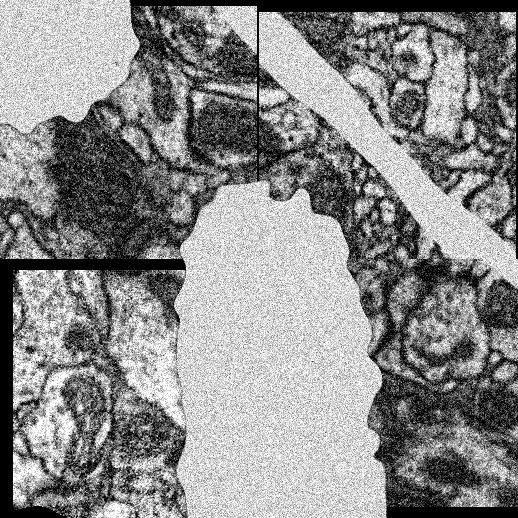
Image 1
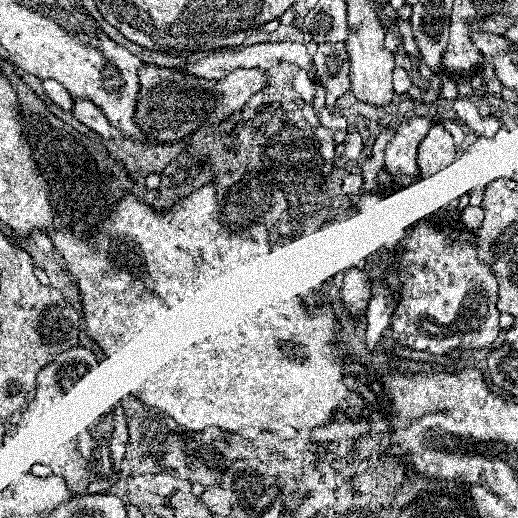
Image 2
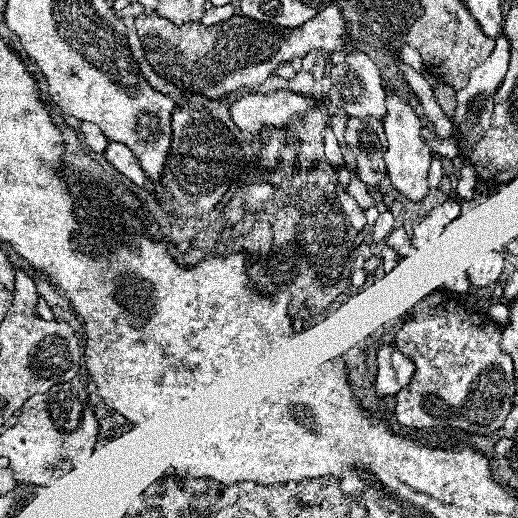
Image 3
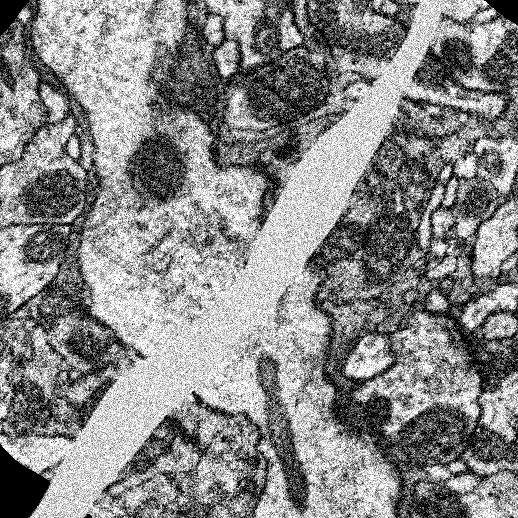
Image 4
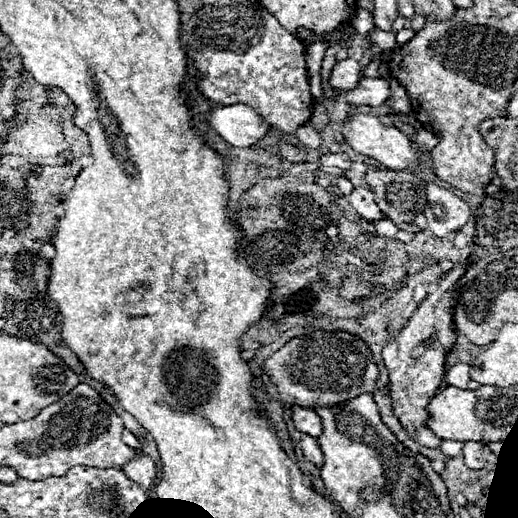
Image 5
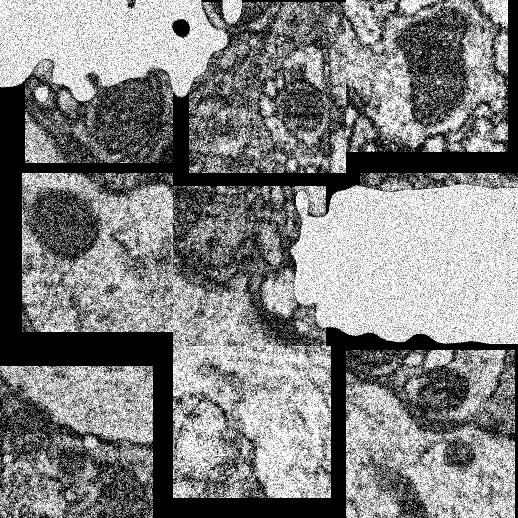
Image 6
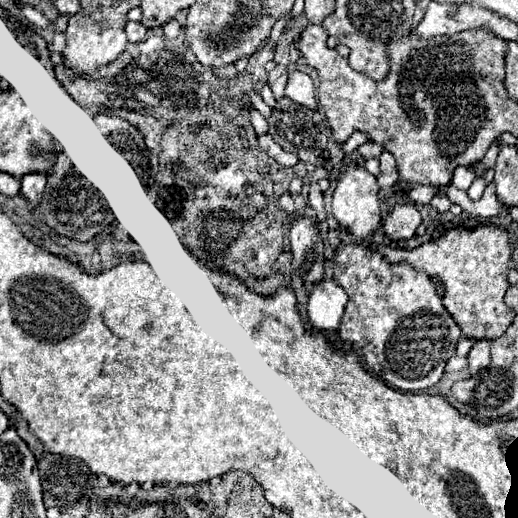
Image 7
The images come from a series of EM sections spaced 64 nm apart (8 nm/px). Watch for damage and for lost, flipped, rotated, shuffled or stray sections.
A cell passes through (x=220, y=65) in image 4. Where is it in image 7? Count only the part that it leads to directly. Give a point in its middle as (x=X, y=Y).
(x=33, y=185)

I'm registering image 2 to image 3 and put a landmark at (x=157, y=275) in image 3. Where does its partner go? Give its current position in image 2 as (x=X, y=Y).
(x=135, y=220)

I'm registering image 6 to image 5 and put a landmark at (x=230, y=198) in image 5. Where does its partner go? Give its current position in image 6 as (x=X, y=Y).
(x=205, y=284)

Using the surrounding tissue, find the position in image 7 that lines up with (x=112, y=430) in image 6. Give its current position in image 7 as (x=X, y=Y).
(x=154, y=475)

